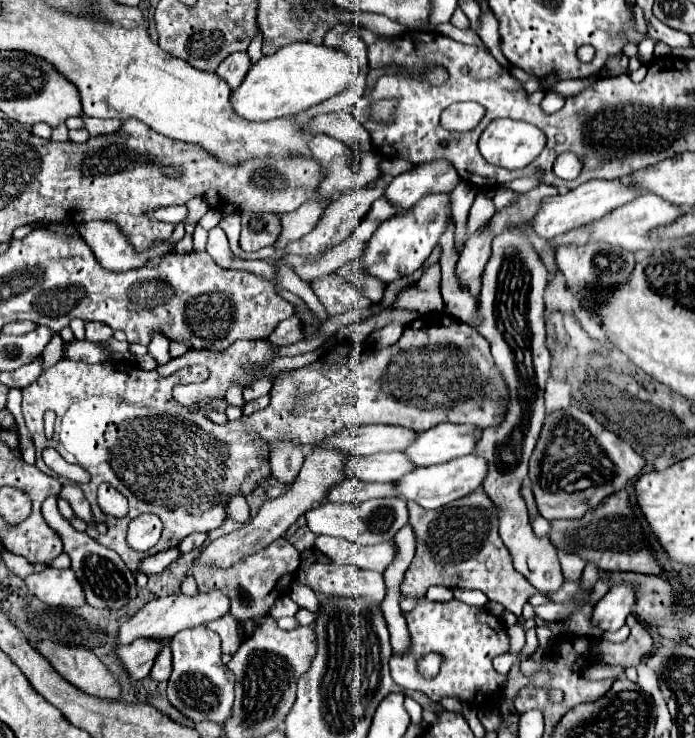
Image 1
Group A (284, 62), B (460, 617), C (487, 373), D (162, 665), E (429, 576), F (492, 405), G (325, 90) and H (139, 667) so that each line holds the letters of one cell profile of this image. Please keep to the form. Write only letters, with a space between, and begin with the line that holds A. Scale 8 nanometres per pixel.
A G
B
C F
D
E
H

